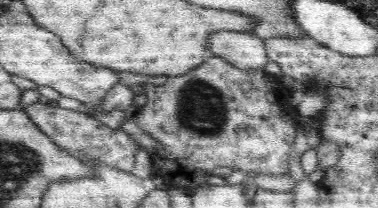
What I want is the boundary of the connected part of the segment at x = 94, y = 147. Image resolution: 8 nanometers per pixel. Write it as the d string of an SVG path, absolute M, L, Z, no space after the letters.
M43 103L31 105L22 104L21 108L31 118L31 121L44 133L52 142L68 151L68 153L80 157L94 157L112 168L131 172L134 168L134 155L138 147L146 150L136 143L128 133L122 129L110 129L100 121L82 112L52 107Z

